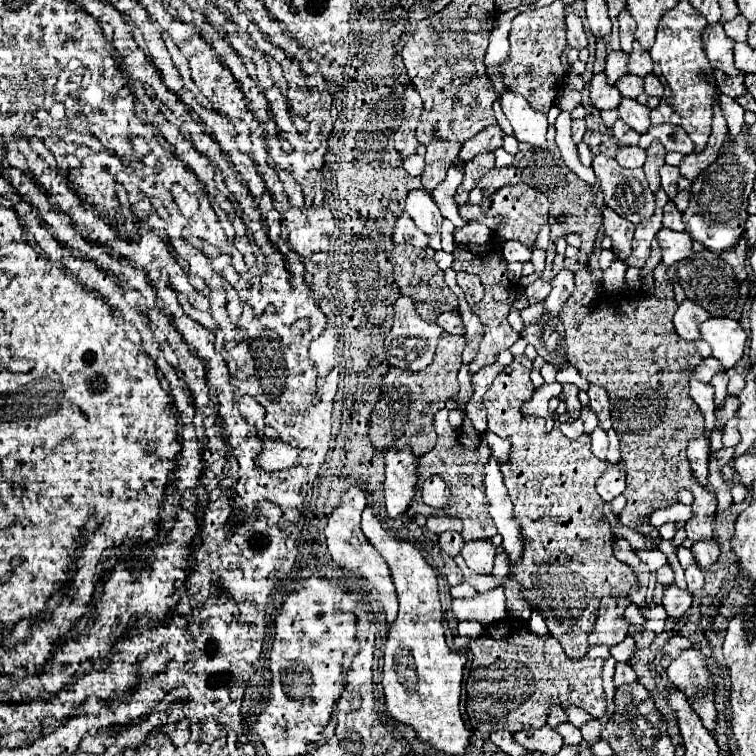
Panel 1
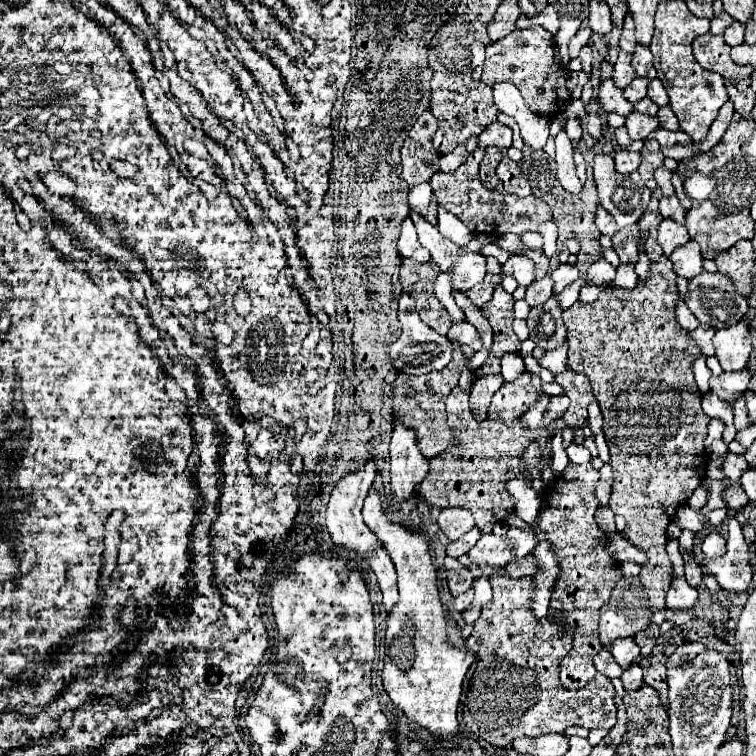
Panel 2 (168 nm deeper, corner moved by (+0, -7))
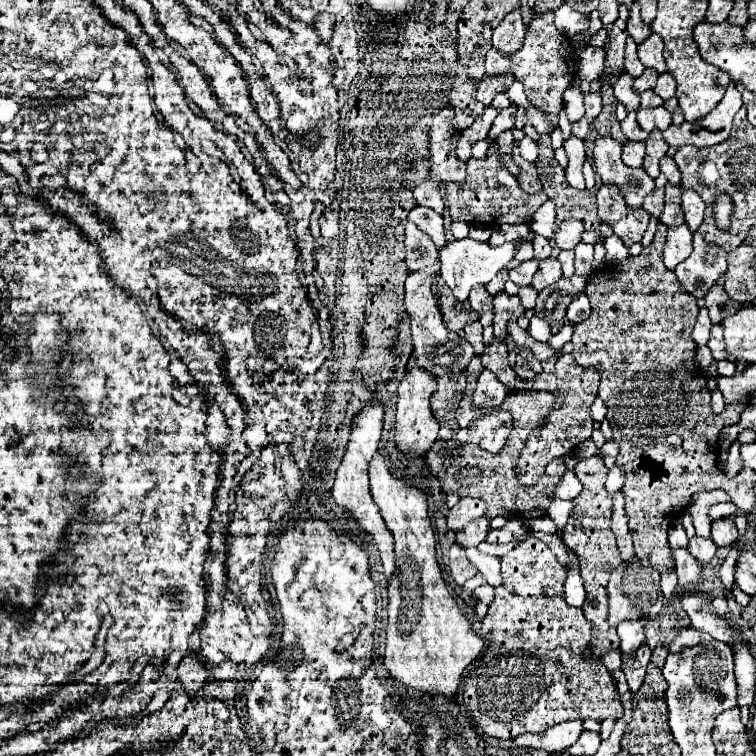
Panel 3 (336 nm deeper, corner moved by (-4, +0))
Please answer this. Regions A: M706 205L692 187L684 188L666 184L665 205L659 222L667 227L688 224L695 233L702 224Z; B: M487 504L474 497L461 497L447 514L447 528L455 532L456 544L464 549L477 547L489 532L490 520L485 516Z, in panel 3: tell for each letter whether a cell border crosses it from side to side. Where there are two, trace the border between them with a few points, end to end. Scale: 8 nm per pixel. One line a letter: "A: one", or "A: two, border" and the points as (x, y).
A: two, border (681, 187), (680, 205), (685, 223)
B: two, border (484, 515), (470, 521), (455, 532)

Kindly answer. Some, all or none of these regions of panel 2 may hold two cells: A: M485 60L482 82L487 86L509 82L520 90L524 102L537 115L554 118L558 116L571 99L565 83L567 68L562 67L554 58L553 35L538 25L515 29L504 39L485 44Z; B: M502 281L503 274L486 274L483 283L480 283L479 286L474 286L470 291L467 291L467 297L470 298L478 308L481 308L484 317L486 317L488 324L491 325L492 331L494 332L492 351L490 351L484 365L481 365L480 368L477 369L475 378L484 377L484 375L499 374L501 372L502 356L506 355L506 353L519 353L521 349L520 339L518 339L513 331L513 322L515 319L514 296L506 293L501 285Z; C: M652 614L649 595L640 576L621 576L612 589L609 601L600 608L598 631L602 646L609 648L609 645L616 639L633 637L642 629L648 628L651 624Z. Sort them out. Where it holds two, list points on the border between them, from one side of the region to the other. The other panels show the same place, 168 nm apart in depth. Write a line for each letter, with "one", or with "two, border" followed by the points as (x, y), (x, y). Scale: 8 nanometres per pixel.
A: one
B: two, border (500, 284), (494, 288), (490, 300), (481, 308)
C: one

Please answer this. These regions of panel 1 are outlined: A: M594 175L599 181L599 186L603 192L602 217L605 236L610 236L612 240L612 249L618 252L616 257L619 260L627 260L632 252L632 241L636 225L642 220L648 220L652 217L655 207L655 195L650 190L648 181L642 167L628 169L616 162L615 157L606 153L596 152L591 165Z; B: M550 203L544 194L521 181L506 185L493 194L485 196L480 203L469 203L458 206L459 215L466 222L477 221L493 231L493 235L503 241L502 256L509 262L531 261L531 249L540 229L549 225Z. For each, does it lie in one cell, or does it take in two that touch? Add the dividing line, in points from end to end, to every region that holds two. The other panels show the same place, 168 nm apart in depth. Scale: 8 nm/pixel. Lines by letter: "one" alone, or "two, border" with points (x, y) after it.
A: two, border (604, 206), (611, 207), (635, 225)
B: two, border (503, 242), (510, 238), (516, 238), (530, 249)

